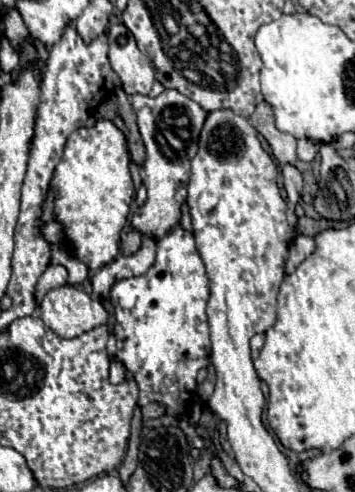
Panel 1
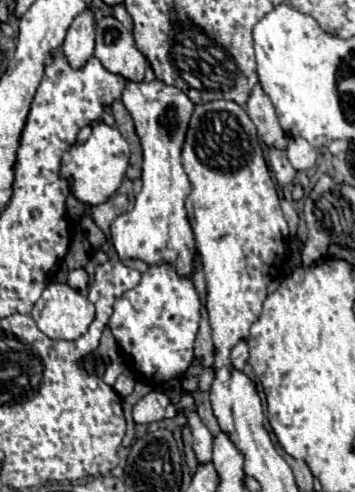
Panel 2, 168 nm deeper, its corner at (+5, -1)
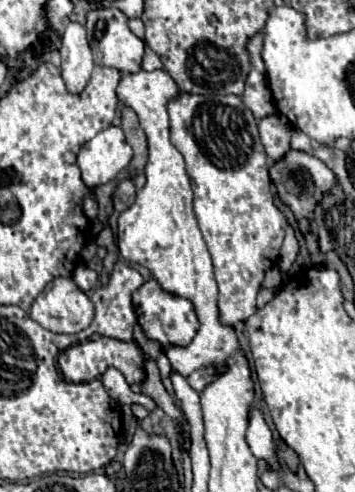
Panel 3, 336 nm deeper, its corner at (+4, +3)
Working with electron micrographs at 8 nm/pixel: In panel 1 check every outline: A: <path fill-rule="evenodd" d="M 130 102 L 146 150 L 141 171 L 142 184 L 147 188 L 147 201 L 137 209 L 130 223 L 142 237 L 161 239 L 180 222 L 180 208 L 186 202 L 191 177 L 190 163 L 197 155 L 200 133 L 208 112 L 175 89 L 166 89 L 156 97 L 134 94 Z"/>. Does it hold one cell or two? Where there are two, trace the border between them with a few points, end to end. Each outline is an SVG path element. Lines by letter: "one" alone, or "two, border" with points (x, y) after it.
A: one

